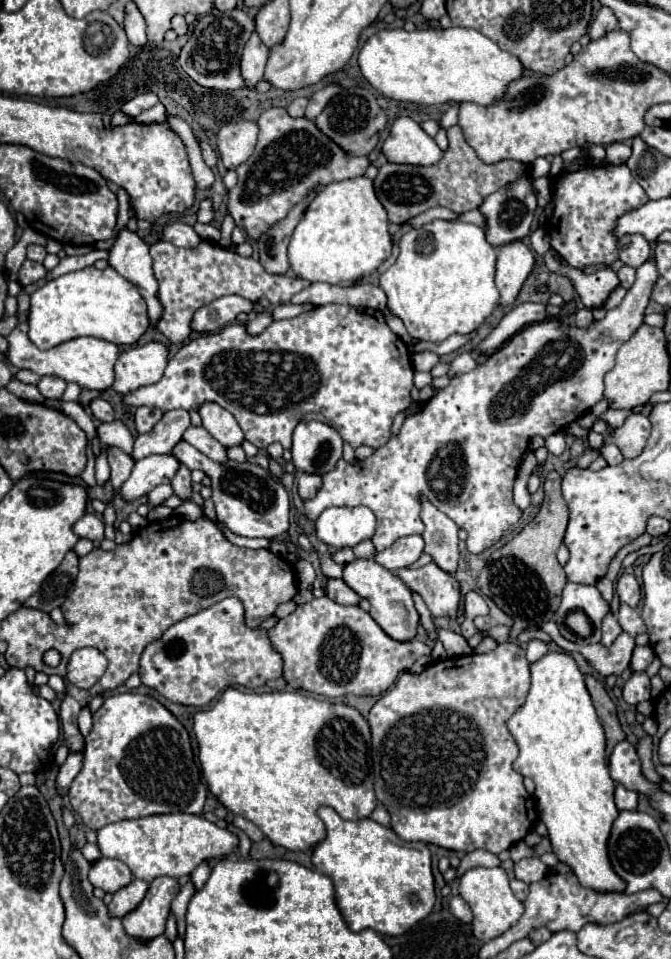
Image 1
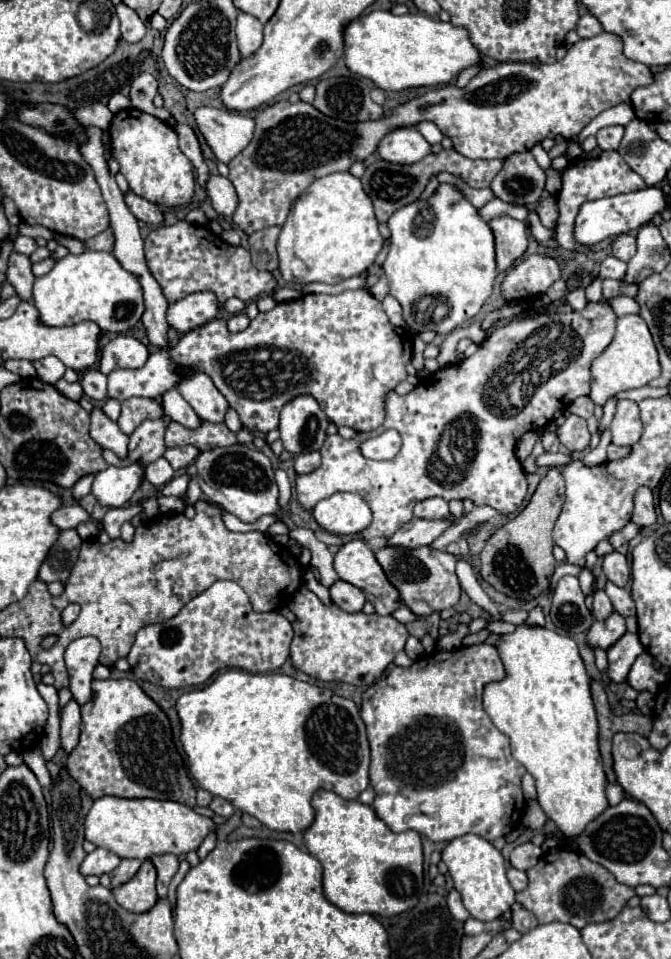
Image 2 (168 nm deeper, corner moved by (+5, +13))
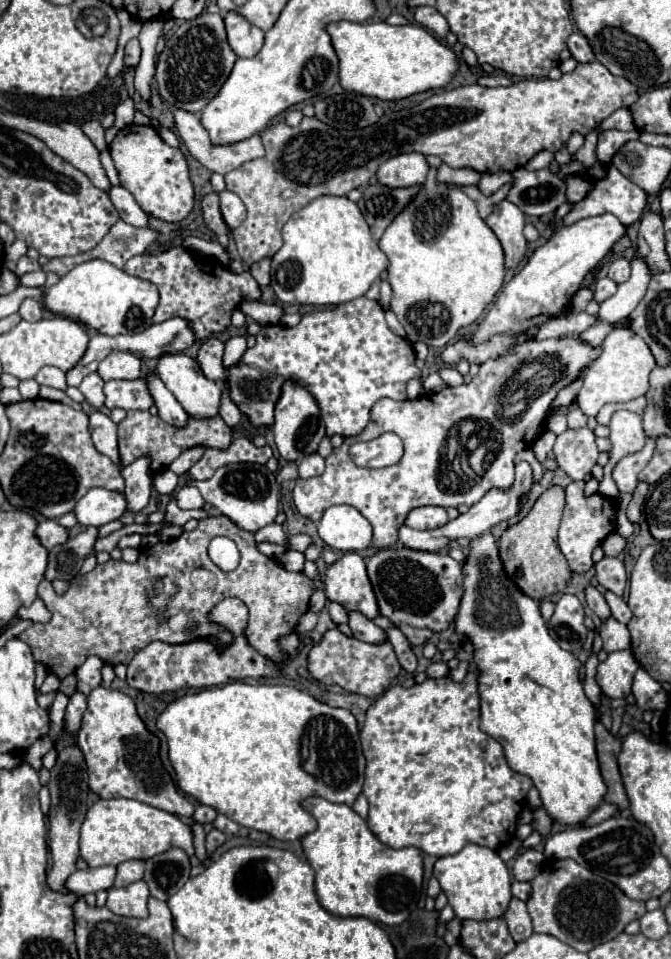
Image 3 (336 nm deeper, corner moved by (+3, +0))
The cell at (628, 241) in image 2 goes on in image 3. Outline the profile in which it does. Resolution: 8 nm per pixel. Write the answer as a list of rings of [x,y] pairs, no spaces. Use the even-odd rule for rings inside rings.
[[[627,258],[613,260],[611,266],[609,266],[609,278],[615,280],[615,282],[625,282],[629,278],[629,274],[631,274],[629,266],[631,266],[631,260],[627,260]]]

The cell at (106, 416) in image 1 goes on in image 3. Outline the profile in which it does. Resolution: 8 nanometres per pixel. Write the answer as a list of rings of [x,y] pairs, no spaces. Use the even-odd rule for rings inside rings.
[[[93,372],[93,374],[89,374],[89,376],[85,376],[83,378],[83,382],[79,384],[79,390],[83,392],[83,396],[85,396],[85,400],[93,406],[93,408],[103,408],[105,406],[105,394],[103,394],[103,378],[97,374],[97,372]]]

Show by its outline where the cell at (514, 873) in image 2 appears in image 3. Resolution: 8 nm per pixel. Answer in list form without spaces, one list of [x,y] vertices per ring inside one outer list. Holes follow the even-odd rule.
[[[515,880],[515,882],[511,884],[511,892],[513,892],[515,898],[519,898],[519,900],[525,902],[525,900],[529,898],[529,894],[531,894],[531,886],[529,886],[527,882],[517,882],[517,880]]]

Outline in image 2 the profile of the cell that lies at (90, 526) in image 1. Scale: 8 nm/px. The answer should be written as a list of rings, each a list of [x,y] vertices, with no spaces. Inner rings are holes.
[[[81,505],[59,507],[59,509],[53,511],[53,515],[51,515],[51,523],[53,523],[57,529],[61,529],[61,531],[73,529],[73,527],[77,527],[79,523],[89,521],[89,519],[91,519],[91,515],[89,515]]]

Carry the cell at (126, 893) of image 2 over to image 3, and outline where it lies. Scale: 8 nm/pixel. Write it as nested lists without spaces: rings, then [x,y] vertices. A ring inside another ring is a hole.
[[[143,880],[133,882],[125,888],[109,888],[107,890],[107,908],[119,916],[133,916],[133,918],[147,918],[147,900],[149,888]]]

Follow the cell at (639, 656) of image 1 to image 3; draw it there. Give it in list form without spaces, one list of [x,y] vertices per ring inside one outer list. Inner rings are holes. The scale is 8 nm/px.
[[[631,650],[611,652],[605,662],[597,668],[597,682],[605,696],[609,698],[627,698],[631,692],[633,674],[637,672],[639,662],[633,658]]]

